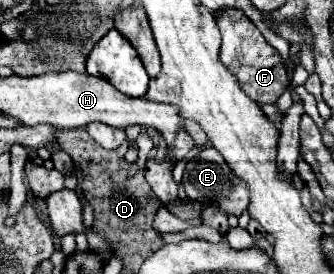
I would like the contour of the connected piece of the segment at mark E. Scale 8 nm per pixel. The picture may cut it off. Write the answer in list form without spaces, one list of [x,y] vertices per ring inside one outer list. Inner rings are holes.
[[[213,147],[203,149],[195,159],[189,161],[189,165],[183,173],[183,187],[185,187],[185,193],[191,201],[197,201],[201,205],[215,203],[227,215],[239,217],[249,205],[249,187],[247,187],[247,183],[233,175],[229,165],[221,159],[219,151],[213,149]]]

